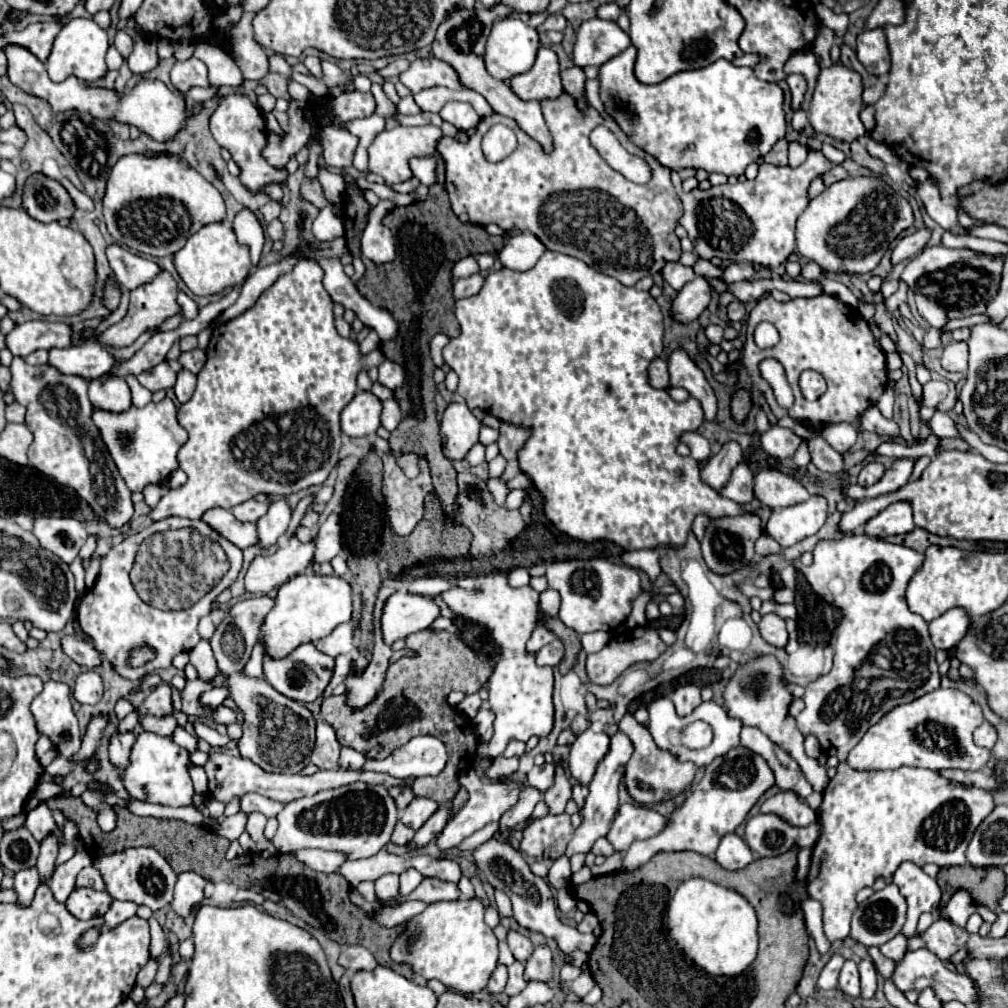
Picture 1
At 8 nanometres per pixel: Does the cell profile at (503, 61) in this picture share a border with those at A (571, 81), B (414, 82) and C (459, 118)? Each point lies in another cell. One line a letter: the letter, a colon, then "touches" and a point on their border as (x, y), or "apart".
A: apart
B: apart
C: apart

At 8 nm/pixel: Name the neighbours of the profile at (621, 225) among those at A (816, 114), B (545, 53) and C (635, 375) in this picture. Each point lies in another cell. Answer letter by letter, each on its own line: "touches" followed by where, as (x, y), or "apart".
A: apart
B: touches (552, 97)
C: touches (591, 266)

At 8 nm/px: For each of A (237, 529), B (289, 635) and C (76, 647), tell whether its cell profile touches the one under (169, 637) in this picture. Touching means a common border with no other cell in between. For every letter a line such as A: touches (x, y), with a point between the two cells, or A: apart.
A: touches (221, 534)
B: apart
C: touches (94, 646)

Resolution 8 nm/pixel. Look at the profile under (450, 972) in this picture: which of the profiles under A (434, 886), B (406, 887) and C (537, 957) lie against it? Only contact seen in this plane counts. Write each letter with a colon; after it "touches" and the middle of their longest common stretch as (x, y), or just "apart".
A: touches (443, 900)
B: apart
C: apart

